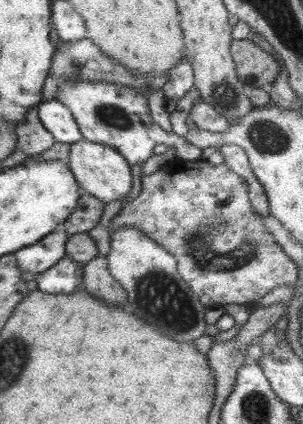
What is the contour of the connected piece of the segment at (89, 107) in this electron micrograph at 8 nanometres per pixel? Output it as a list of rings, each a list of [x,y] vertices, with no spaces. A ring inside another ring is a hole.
[[[62,81],[59,85],[55,99],[70,111],[82,139],[112,147],[130,166],[144,162],[151,156],[152,147],[160,143],[174,146],[176,158],[186,162],[207,155],[203,150],[188,144],[181,136],[172,132],[167,134],[160,129],[150,118],[146,98],[132,87],[102,81]]]

